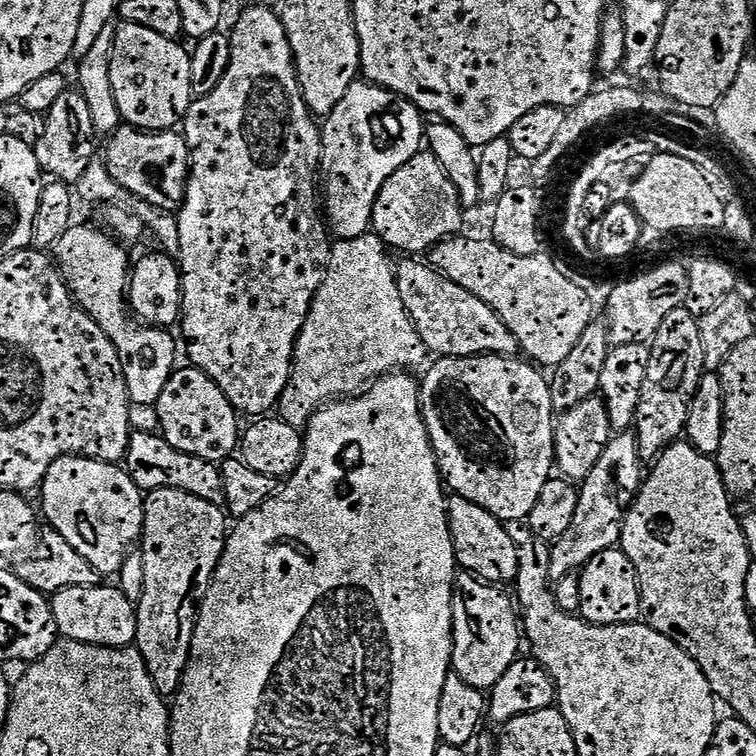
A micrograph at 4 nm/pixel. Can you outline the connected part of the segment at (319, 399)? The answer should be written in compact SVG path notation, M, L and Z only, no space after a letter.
M375 234L336 240L332 253L328 255L328 272L324 275L322 286L312 300L312 309L304 323L304 329L296 340L296 350L292 358L292 377L286 390L280 395L278 405L279 419L290 426L305 429L308 421L319 408L335 401L359 393L361 389L397 370L412 370L426 357L426 349L412 319L402 306L398 294L396 269L391 260L389 249Z

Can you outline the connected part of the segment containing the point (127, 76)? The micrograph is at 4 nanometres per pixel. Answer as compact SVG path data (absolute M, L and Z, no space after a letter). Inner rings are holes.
M121 23L110 58L110 84L121 121L146 132L162 132L162 110L188 110L194 99L190 86L189 49L180 42L154 34L146 26Z

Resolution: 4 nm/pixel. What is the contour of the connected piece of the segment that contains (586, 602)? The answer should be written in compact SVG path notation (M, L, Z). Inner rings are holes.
M607 548L602 554L594 554L590 562L579 569L580 578L580 610L579 617L588 624L634 624L641 619L640 583L634 570L634 562L623 548Z

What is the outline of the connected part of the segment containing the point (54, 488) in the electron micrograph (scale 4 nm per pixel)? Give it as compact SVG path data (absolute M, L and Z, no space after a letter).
M63 456L46 470L39 496L43 519L44 516L48 519L47 527L62 534L62 538L90 562L92 572L101 577L115 577L124 557L143 537L145 493L120 464L91 460L89 456Z

